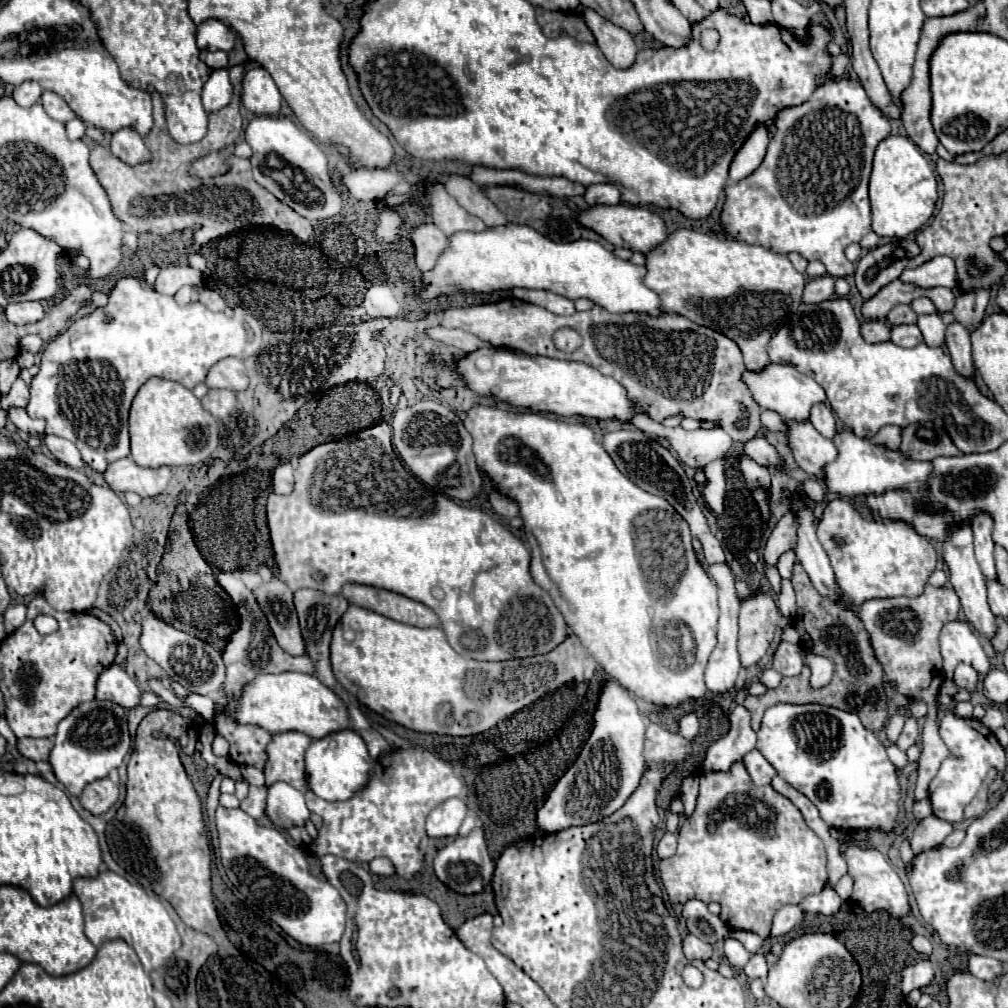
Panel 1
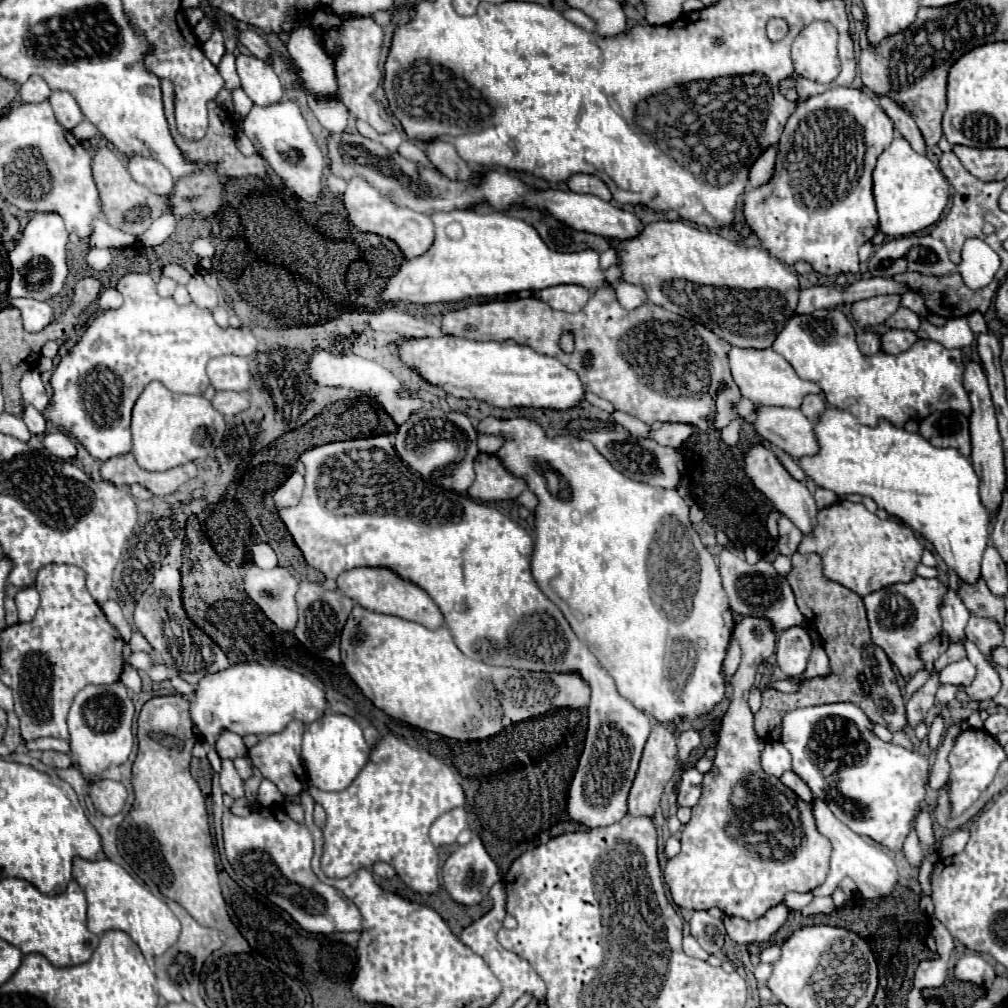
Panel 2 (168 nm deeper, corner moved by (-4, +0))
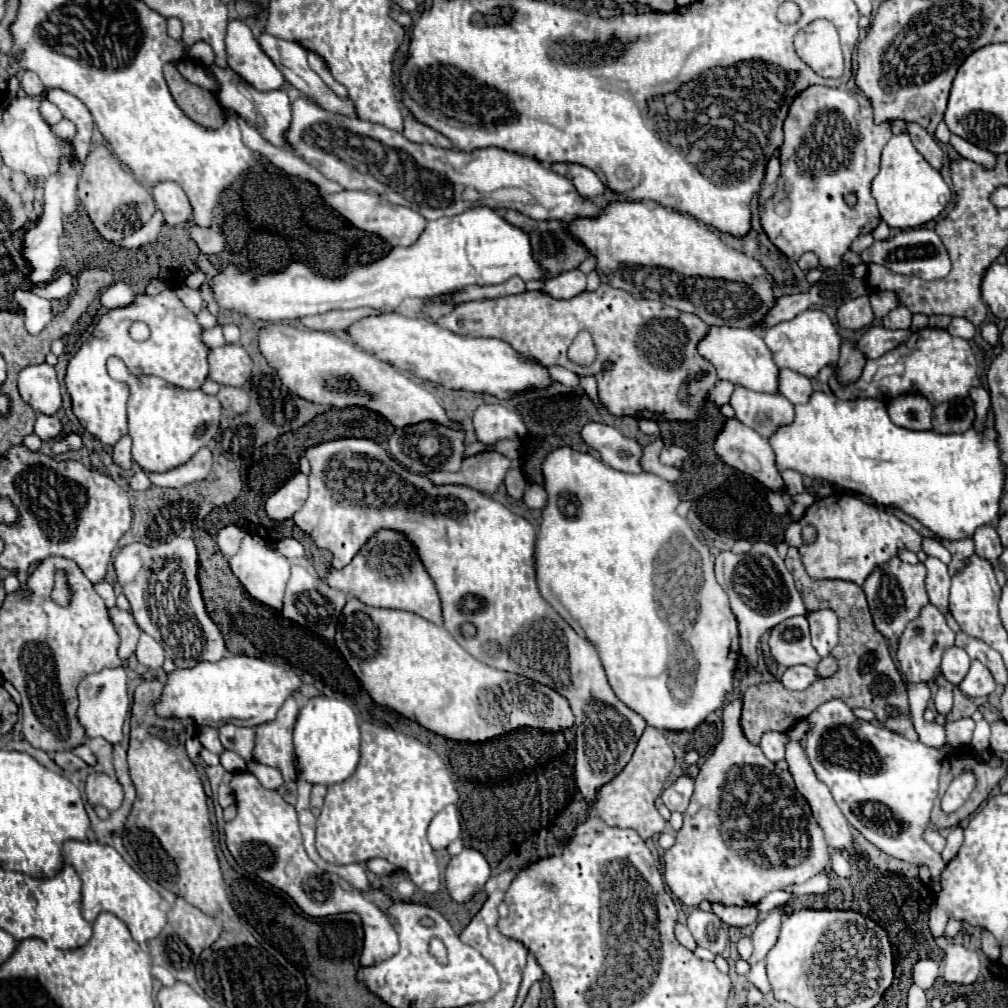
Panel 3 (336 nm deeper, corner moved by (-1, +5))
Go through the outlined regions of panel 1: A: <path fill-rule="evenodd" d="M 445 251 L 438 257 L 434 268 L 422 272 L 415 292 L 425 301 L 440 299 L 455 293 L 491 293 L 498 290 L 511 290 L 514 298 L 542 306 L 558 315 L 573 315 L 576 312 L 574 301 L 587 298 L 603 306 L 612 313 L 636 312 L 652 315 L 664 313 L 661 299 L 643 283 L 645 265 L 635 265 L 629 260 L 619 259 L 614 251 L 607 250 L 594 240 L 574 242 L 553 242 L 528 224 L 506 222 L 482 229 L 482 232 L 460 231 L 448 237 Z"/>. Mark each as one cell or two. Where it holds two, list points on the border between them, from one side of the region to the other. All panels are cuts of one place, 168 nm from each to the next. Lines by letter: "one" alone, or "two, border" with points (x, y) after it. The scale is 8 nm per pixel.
A: two, border (511, 290), (515, 287), (548, 289), (560, 295), (568, 296), (573, 301)

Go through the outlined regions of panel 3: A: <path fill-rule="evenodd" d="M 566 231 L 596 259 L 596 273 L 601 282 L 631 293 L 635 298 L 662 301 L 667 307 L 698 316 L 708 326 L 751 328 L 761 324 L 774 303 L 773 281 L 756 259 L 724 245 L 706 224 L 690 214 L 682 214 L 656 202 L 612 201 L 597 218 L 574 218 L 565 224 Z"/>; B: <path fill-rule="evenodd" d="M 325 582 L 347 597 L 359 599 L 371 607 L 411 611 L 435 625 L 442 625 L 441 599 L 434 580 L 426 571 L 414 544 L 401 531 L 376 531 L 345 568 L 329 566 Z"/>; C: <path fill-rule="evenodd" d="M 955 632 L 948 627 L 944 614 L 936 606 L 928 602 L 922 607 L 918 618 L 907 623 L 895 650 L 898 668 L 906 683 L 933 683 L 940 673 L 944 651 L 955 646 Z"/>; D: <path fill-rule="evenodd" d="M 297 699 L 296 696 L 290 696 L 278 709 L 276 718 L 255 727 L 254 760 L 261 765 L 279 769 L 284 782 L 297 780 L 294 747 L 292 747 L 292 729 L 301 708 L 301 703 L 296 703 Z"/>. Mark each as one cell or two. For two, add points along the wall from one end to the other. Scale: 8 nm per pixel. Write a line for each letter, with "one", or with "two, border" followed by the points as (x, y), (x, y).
A: one
B: one
C: one
D: one

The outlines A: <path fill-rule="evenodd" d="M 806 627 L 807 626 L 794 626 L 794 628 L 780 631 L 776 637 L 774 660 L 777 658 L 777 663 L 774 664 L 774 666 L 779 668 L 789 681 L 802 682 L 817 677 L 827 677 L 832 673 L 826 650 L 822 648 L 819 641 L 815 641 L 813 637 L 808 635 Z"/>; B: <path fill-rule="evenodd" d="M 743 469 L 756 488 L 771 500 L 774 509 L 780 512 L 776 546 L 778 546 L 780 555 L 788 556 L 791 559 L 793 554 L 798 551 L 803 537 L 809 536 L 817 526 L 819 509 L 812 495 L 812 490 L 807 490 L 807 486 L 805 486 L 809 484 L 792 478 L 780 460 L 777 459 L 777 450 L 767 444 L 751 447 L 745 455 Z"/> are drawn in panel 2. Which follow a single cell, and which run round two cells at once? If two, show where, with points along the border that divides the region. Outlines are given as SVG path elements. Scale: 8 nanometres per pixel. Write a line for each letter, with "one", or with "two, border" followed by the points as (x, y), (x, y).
A: two, border (815, 641), (804, 669), (800, 673), (789, 674), (786, 677)
B: two, border (780, 514), (782, 513), (804, 535)

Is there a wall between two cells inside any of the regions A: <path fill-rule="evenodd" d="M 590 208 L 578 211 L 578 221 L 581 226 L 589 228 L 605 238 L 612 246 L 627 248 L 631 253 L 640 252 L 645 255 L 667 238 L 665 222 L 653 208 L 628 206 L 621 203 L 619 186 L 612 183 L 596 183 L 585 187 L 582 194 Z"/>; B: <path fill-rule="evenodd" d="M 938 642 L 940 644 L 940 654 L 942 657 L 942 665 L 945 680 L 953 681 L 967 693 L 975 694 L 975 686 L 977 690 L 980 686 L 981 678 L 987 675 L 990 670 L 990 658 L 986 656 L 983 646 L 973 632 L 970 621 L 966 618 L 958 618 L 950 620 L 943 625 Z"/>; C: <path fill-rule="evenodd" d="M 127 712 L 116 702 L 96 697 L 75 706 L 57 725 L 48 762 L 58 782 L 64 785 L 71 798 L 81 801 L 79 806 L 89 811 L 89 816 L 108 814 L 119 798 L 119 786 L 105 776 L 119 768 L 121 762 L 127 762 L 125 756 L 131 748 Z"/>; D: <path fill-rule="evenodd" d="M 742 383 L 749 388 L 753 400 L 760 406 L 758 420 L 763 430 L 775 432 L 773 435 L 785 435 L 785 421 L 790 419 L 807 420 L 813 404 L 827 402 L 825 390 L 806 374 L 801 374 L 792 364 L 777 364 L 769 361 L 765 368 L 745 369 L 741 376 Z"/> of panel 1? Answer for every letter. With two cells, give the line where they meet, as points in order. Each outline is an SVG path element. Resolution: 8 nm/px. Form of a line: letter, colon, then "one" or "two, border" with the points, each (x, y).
A: two, border (620, 203), (596, 203), (590, 207)
B: two, border (981, 677), (970, 665), (961, 662), (954, 668), (951, 680)
C: two, border (104, 778), (91, 781), (76, 798)
D: two, border (761, 409), (766, 408), (776, 411), (785, 420)

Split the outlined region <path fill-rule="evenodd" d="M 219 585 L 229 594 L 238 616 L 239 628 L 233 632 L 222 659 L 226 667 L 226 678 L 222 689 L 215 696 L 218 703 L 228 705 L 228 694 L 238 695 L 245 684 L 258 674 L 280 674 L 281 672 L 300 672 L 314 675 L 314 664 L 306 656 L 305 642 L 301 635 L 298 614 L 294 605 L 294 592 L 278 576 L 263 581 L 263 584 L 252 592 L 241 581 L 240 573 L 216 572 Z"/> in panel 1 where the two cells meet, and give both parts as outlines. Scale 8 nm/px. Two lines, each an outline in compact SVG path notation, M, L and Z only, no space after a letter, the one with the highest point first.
M216 572L219 585L229 594L235 607L237 607L238 616L240 616L239 628L233 632L225 650L222 652L222 659L226 667L226 678L222 689L215 696L218 703L228 705L226 696L228 694L238 695L242 692L245 684L253 680L258 674L280 674L281 672L300 672L314 675L314 664L308 656L293 656L285 652L278 644L275 636L271 633L268 620L259 606L255 595L241 581L240 573L234 572Z
M274 576L263 581L253 594L281 648L293 656L306 655L294 605L294 592L289 585Z

